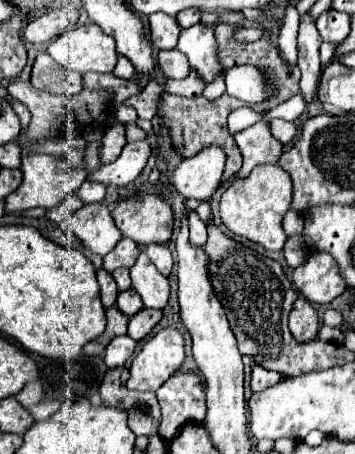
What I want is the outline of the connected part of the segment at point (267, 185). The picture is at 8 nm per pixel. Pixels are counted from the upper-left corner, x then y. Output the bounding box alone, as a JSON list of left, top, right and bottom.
[220,165,292,251]

